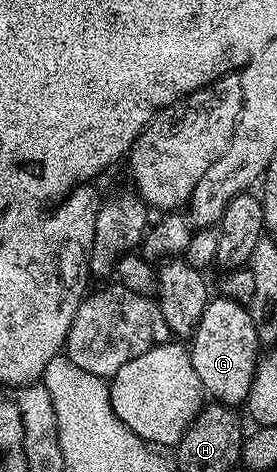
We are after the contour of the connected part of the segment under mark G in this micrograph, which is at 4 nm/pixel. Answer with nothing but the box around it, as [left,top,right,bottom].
[188,298,260,406]

